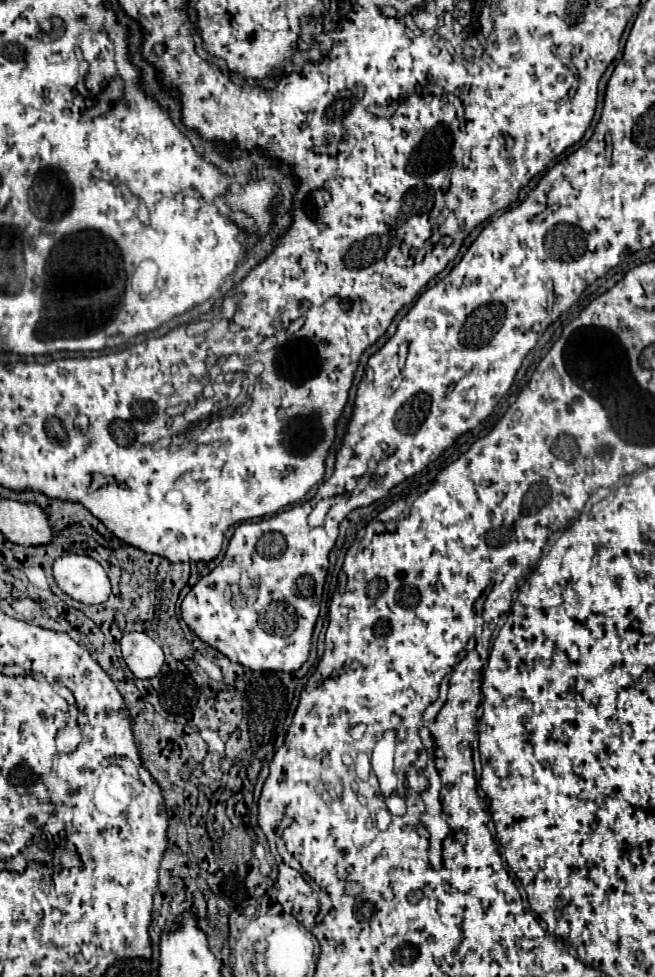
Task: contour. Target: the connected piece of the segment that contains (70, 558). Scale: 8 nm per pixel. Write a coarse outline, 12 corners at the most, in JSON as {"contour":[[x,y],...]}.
{"contour":[[60,556],[52,567],[60,590],[102,604],[110,580],[92,557]]}

